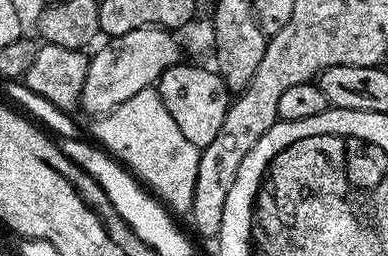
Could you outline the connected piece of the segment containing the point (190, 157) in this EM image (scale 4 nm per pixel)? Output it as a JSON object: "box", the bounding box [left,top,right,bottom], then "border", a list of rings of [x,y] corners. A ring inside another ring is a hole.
{"box":[94,88,201,214],"border":[[[158,88],[137,91],[133,99],[125,99],[125,103],[96,121],[99,122],[95,125],[94,140],[115,161],[126,166],[168,210],[190,214],[201,151],[181,135],[177,123],[173,123],[173,115],[169,115],[165,103],[161,103]]]}

